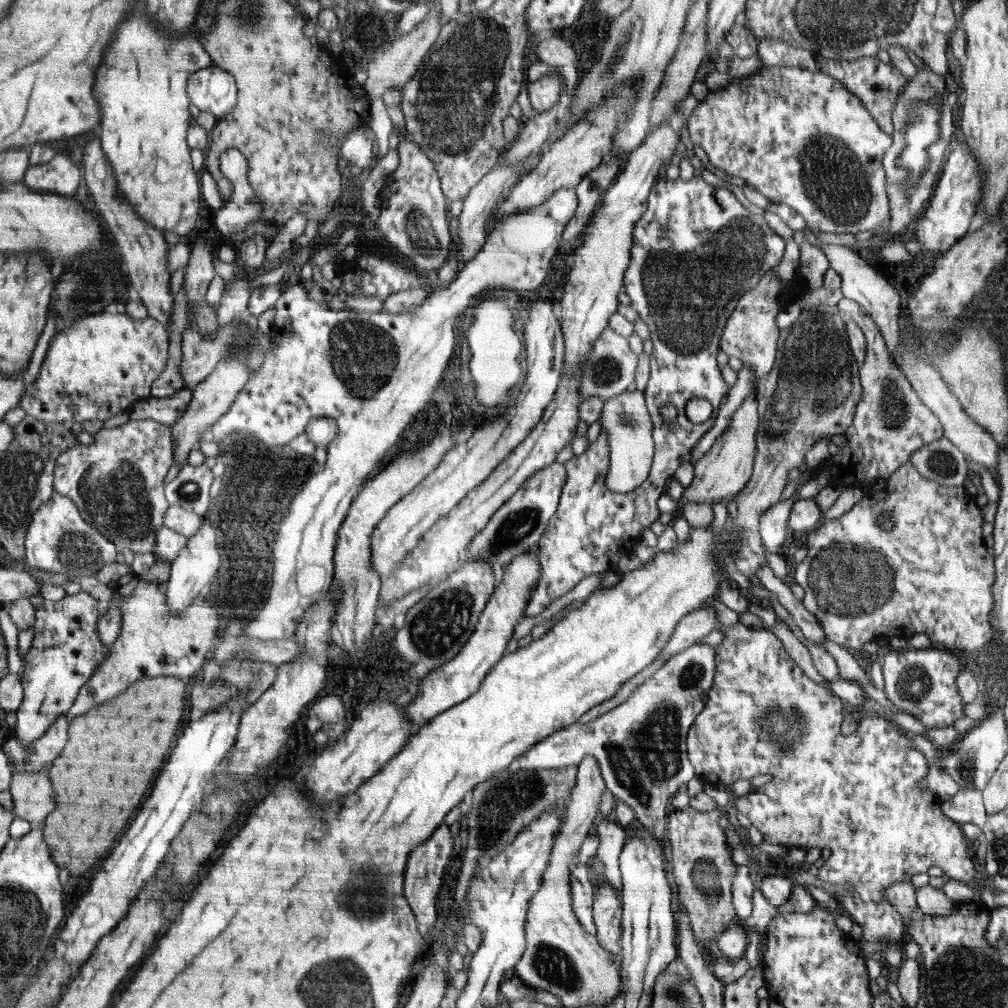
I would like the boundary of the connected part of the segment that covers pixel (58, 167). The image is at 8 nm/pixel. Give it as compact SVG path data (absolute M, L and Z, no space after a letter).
M56 155L39 165L29 165L24 182L32 190L56 190L56 194L74 194L83 182L78 166L68 156Z

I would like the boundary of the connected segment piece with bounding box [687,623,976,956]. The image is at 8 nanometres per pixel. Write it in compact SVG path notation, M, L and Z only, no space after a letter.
M718 624L716 627L721 632L720 646L716 646L716 662L714 685L711 687L711 694L708 697L706 708L695 718L695 724L691 726L688 733L688 754L691 755L692 766L696 769L696 776L703 782L718 782L730 786L736 780L746 780L759 774L770 774L772 781L766 785L751 790L746 795L737 797L737 809L751 820L752 825L762 834L764 841L772 844L785 844L788 848L802 847L812 848L818 846L821 850L829 848L830 857L819 868L818 877L820 880L831 884L831 886L845 886L849 884L855 892L854 896L836 896L835 899L841 908L846 911L844 914L849 916L854 923L862 926L863 947L860 951L868 956L883 952L889 944L904 945L908 941L907 920L890 904L890 901L883 895L883 890L889 888L895 882L908 882L914 874L927 872L930 866L939 866L944 871L944 877L956 879L959 881L969 881L974 878L976 870L974 862L968 853L968 839L963 833L959 823L954 822L948 815L943 813L941 804L943 801L932 791L926 791L919 788L919 782L927 775L929 763L925 754L922 754L913 743L909 735L902 734L897 725L889 718L884 718L875 714L863 716L857 724L857 729L848 736L841 733L841 724L844 718L844 702L834 696L828 689L816 684L811 678L805 675L805 672L795 663L795 660L789 656L783 648L782 641L774 636L768 630L760 629L758 631L744 626L744 624L735 624L732 628Z

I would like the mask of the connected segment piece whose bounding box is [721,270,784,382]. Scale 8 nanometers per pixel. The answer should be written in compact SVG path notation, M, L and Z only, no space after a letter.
M770 270L760 277L759 283L746 291L740 298L734 312L728 317L721 340L722 351L728 357L740 359L743 364L749 364L753 368L756 382L758 378L764 378L775 368L777 342L781 336L780 328L776 326L776 316L780 310L778 294L784 284L778 280L774 270Z

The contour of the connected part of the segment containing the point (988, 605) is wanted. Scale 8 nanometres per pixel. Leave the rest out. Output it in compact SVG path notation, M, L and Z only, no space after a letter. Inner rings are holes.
M908 462L897 468L889 477L886 485L879 491L866 494L848 512L838 518L823 522L819 527L810 529L800 537L800 544L808 549L808 555L801 564L798 564L794 572L794 580L805 591L802 604L808 612L818 620L828 640L840 644L844 648L863 648L870 640L877 641L880 638L890 638L896 643L902 644L916 633L924 633L931 642L940 642L946 648L977 651L992 639L992 627L989 623L990 611L994 607L992 587L994 587L994 562L992 555L988 554L985 538L982 536L982 524L984 523L981 508L976 504L972 496L964 486L946 486L924 478L916 467ZM883 514L889 514L893 520L893 529L885 531L879 525L879 518Z

